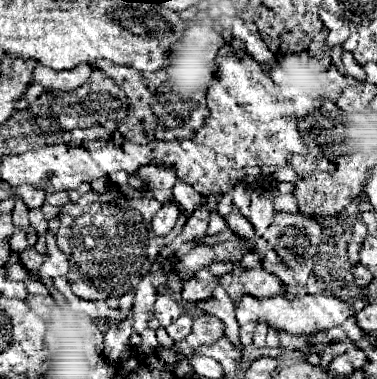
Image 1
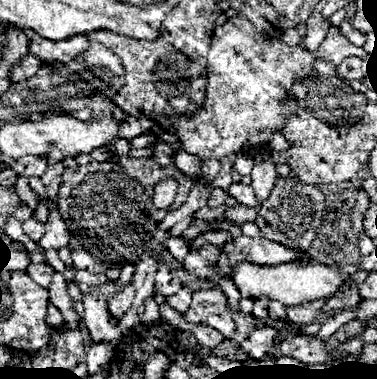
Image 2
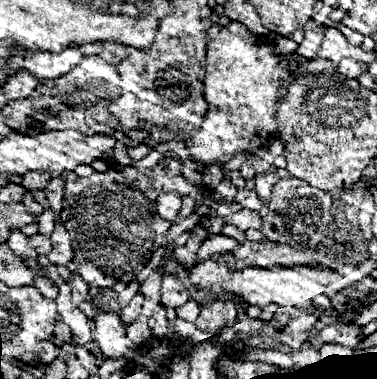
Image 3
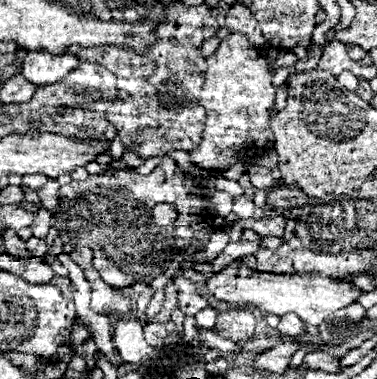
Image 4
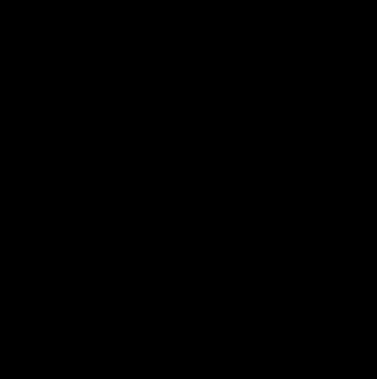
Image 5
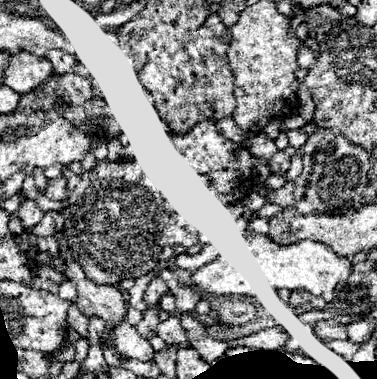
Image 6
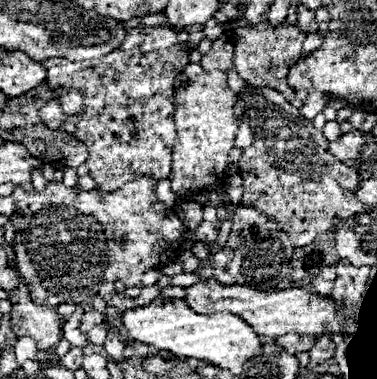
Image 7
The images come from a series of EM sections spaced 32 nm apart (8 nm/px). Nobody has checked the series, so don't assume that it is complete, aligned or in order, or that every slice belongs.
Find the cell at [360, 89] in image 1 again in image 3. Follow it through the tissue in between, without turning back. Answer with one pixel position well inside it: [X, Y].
[353, 69]

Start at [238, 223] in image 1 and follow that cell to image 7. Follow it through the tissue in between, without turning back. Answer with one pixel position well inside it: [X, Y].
[206, 234]

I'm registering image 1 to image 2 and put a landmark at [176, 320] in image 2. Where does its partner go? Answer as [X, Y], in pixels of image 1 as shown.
[173, 349]

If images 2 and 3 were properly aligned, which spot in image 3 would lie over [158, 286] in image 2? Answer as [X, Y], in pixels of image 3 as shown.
[167, 296]

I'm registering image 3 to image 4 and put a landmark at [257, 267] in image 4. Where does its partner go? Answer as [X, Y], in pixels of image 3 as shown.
[236, 260]

